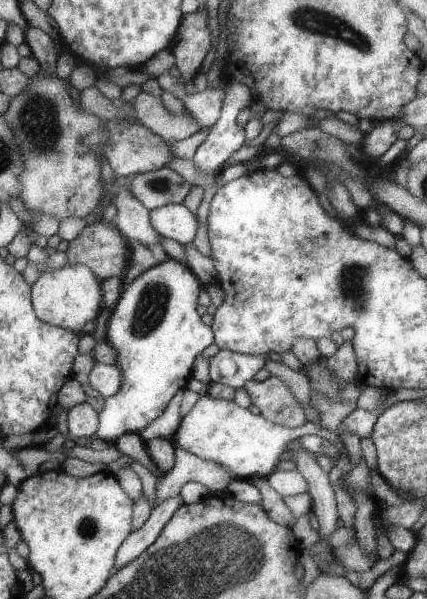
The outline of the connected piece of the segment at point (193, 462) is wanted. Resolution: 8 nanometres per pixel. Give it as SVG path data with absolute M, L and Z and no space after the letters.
M175 448L175 464L158 481L155 494L157 503L180 495L180 489L188 481L197 481L207 487L210 493L225 494L234 479L228 468L216 462L202 459L188 450Z

